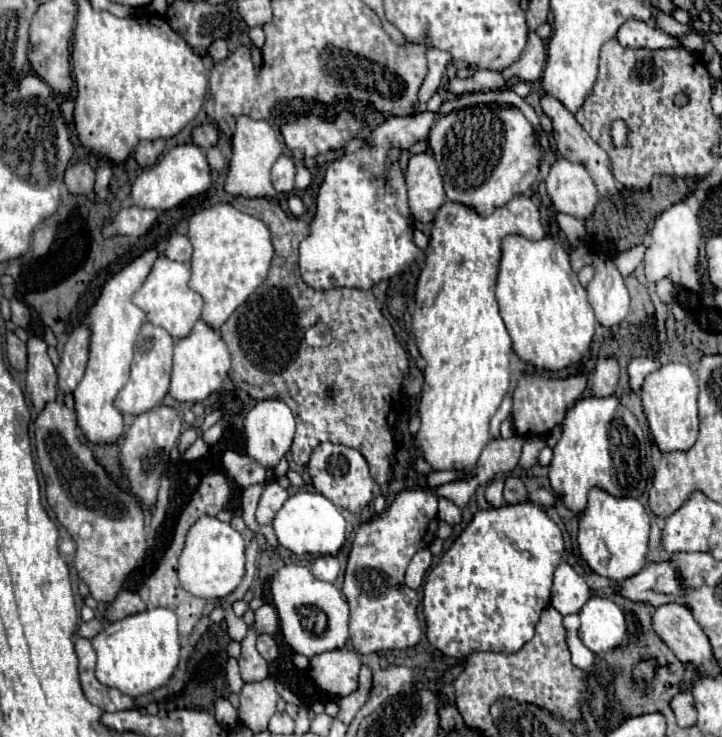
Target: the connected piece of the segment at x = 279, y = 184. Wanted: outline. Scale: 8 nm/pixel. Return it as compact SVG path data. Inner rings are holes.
M281 155L271 169L271 181L273 187L281 193L287 193L293 189L293 181L295 181L295 161L289 155Z

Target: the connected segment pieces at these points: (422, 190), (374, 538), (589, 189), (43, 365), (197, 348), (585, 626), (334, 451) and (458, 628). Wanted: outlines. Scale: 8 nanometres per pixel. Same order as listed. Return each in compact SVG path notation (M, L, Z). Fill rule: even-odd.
M417 153L407 163L407 195L409 209L417 221L433 221L437 209L445 203L443 179L431 153Z
M523 437L493 439L485 445L475 475L461 483L445 483L436 489L404 490L395 501L375 519L363 523L353 541L351 559L347 561L343 593L351 607L351 643L361 655L407 649L415 647L421 639L421 623L417 619L419 597L417 591L405 585L405 569L411 557L424 547L429 547L436 537L439 519L437 514L438 497L451 499L457 507L465 507L477 487L487 485L497 473L511 473L521 457Z
M559 157L551 165L545 183L557 213L587 219L599 203L597 187L583 163L571 163L565 157Z
M31 335L27 339L29 349L29 365L25 377L25 389L29 399L37 411L45 407L45 403L55 401L57 397L57 371L47 355L47 343L41 337Z
M199 319L193 331L175 343L173 369L171 369L171 395L177 401L205 401L213 391L221 389L229 373L229 349L219 331L211 329L203 319Z
M591 597L579 611L579 639L593 653L607 653L627 637L627 623L621 607L607 597Z
M321 443L313 453L307 463L307 471L311 475L311 483L315 491L331 499L339 509L347 509L351 513L361 511L371 499L373 499L373 479L369 475L369 467L365 457L347 445L337 445L337 443Z
M525 501L525 503L517 503L517 505L503 505L499 509L489 507L489 509L479 511L473 517L473 521L465 527L465 531L459 535L459 539L451 545L451 549L445 551L445 555L441 557L441 561L427 575L425 593L423 593L423 611L425 611L425 619L427 619L427 639L429 639L429 643L435 645L443 655L455 657L455 659L465 659L473 651L495 651L495 653L515 653L515 651L519 651L527 641L531 641L531 637L535 633L537 619L539 619L541 611L545 609L545 605L549 605L549 595L551 595L551 585L553 585L553 573L555 573L557 565L561 563L563 553L565 553L563 531L547 515L547 511L543 507L539 507L539 505L531 503L531 501Z

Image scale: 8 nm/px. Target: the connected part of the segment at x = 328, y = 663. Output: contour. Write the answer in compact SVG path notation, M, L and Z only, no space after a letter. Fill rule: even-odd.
M339 649L311 659L309 675L327 693L347 697L359 689L361 659L355 651Z

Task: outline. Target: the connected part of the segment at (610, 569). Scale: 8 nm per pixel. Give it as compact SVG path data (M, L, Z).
M593 487L589 491L589 503L579 519L579 553L597 575L615 581L629 579L645 567L649 527L651 519L641 501L633 497L615 497L599 487Z

